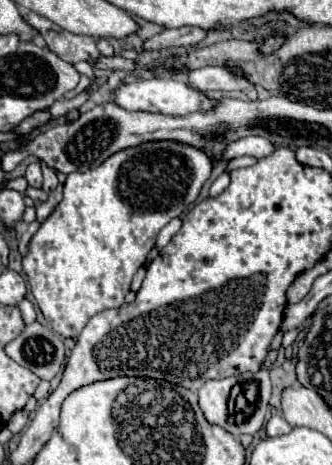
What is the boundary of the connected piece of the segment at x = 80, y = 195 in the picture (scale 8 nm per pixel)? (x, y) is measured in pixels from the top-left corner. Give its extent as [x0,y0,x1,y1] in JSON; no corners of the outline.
[23,140,213,338]

